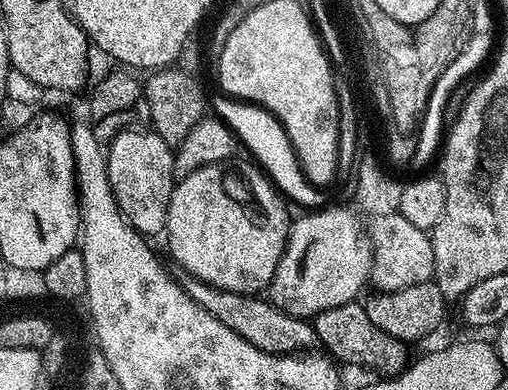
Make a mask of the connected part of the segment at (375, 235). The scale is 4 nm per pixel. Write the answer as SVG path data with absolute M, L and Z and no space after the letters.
M400 213L380 215L369 223L370 246L374 249L374 259L370 269L370 282L375 291L412 288L412 284L424 284L434 277L434 257L432 256L431 235L416 228Z

